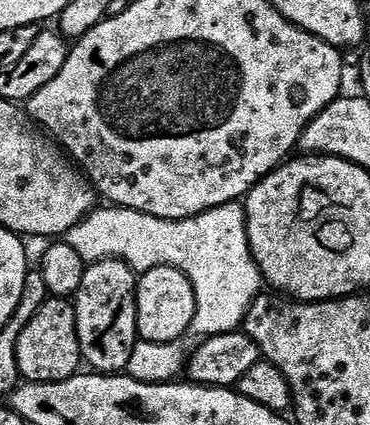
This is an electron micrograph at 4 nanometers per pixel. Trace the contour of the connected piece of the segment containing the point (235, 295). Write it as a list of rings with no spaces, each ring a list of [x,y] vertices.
[[[239,202],[189,219],[159,219],[115,205],[102,207],[74,225],[66,236],[85,264],[120,259],[137,273],[150,267],[177,267],[194,289],[196,312],[191,334],[197,335],[197,340],[230,333],[243,324],[250,305],[262,294],[262,276],[248,244],[248,222]]]

